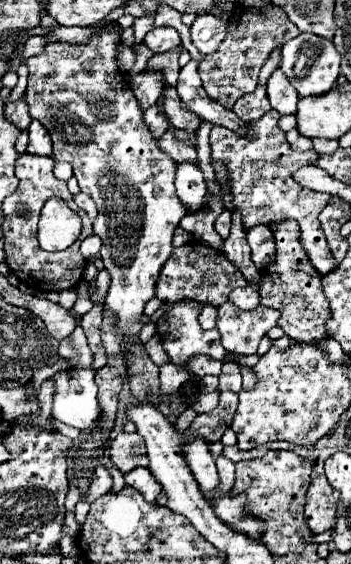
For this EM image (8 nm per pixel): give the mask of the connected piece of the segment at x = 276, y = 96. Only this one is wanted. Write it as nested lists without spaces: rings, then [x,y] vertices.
[[[277,68],[267,82],[267,98],[279,114],[295,114],[297,112],[299,96],[295,94],[295,88],[287,82],[281,68]]]

